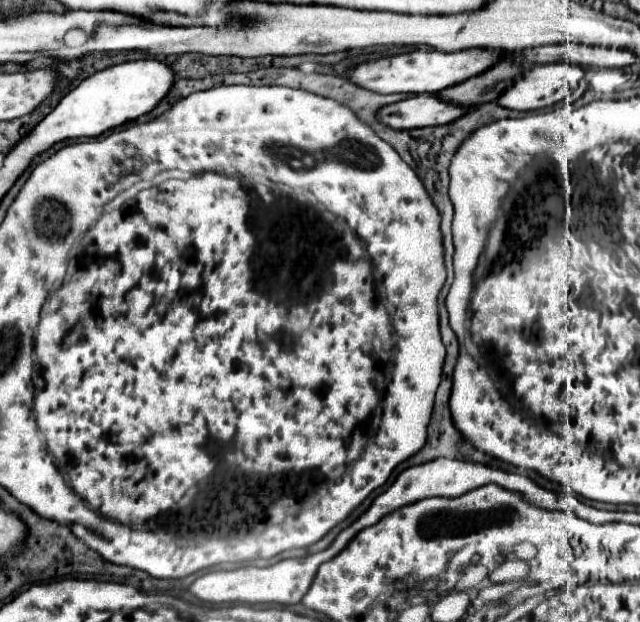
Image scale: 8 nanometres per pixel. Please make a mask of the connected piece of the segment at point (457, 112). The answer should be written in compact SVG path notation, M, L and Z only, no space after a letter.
M413 96L395 104L387 104L377 112L377 120L393 130L411 130L425 126L447 124L449 120L457 120L463 116L467 108L447 104L437 96Z

